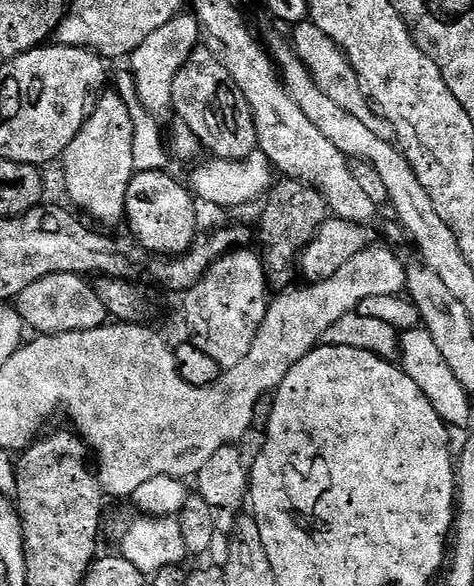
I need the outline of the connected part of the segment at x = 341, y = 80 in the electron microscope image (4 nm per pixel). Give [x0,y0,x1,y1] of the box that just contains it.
[293,21,393,140]

